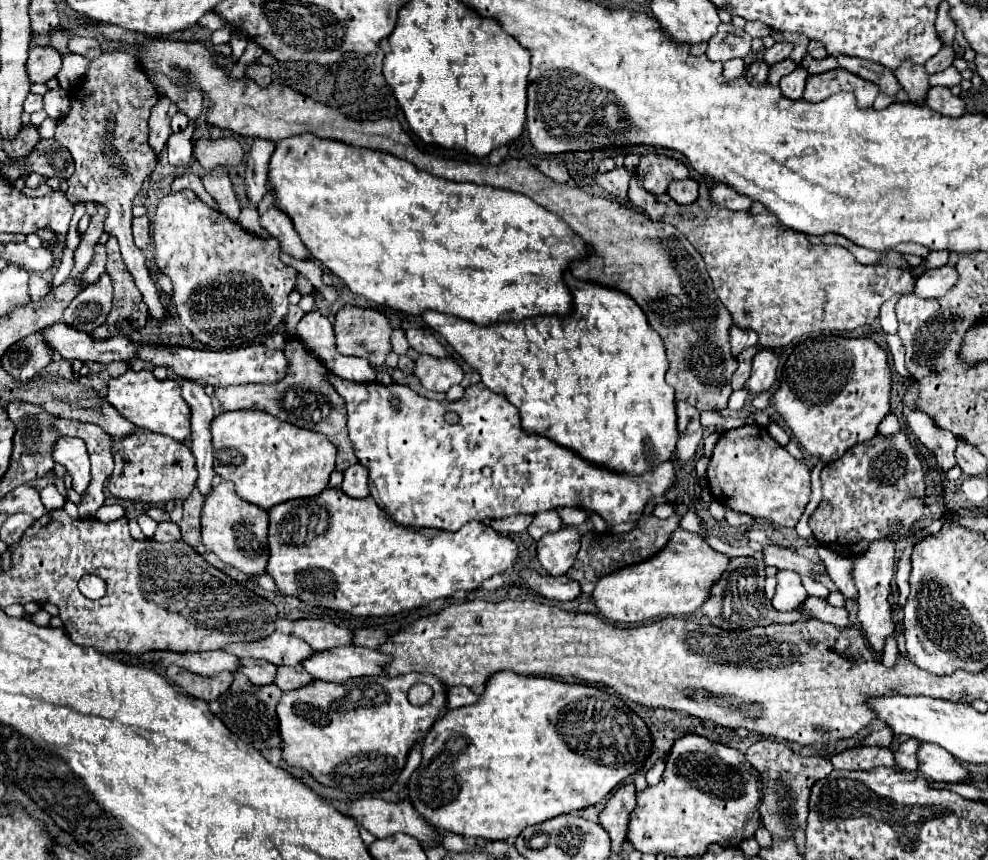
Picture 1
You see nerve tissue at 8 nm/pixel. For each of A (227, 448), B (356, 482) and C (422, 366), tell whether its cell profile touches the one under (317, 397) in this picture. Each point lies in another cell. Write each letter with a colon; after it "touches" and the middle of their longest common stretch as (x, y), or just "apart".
A: touches (292, 424)
B: touches (349, 466)
C: apart

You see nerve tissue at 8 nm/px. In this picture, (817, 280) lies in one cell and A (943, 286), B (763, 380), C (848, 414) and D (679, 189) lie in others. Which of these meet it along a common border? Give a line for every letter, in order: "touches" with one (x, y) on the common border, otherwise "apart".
A: touches (914, 285)
B: touches (768, 348)
C: touches (830, 334)
D: touches (671, 199)

